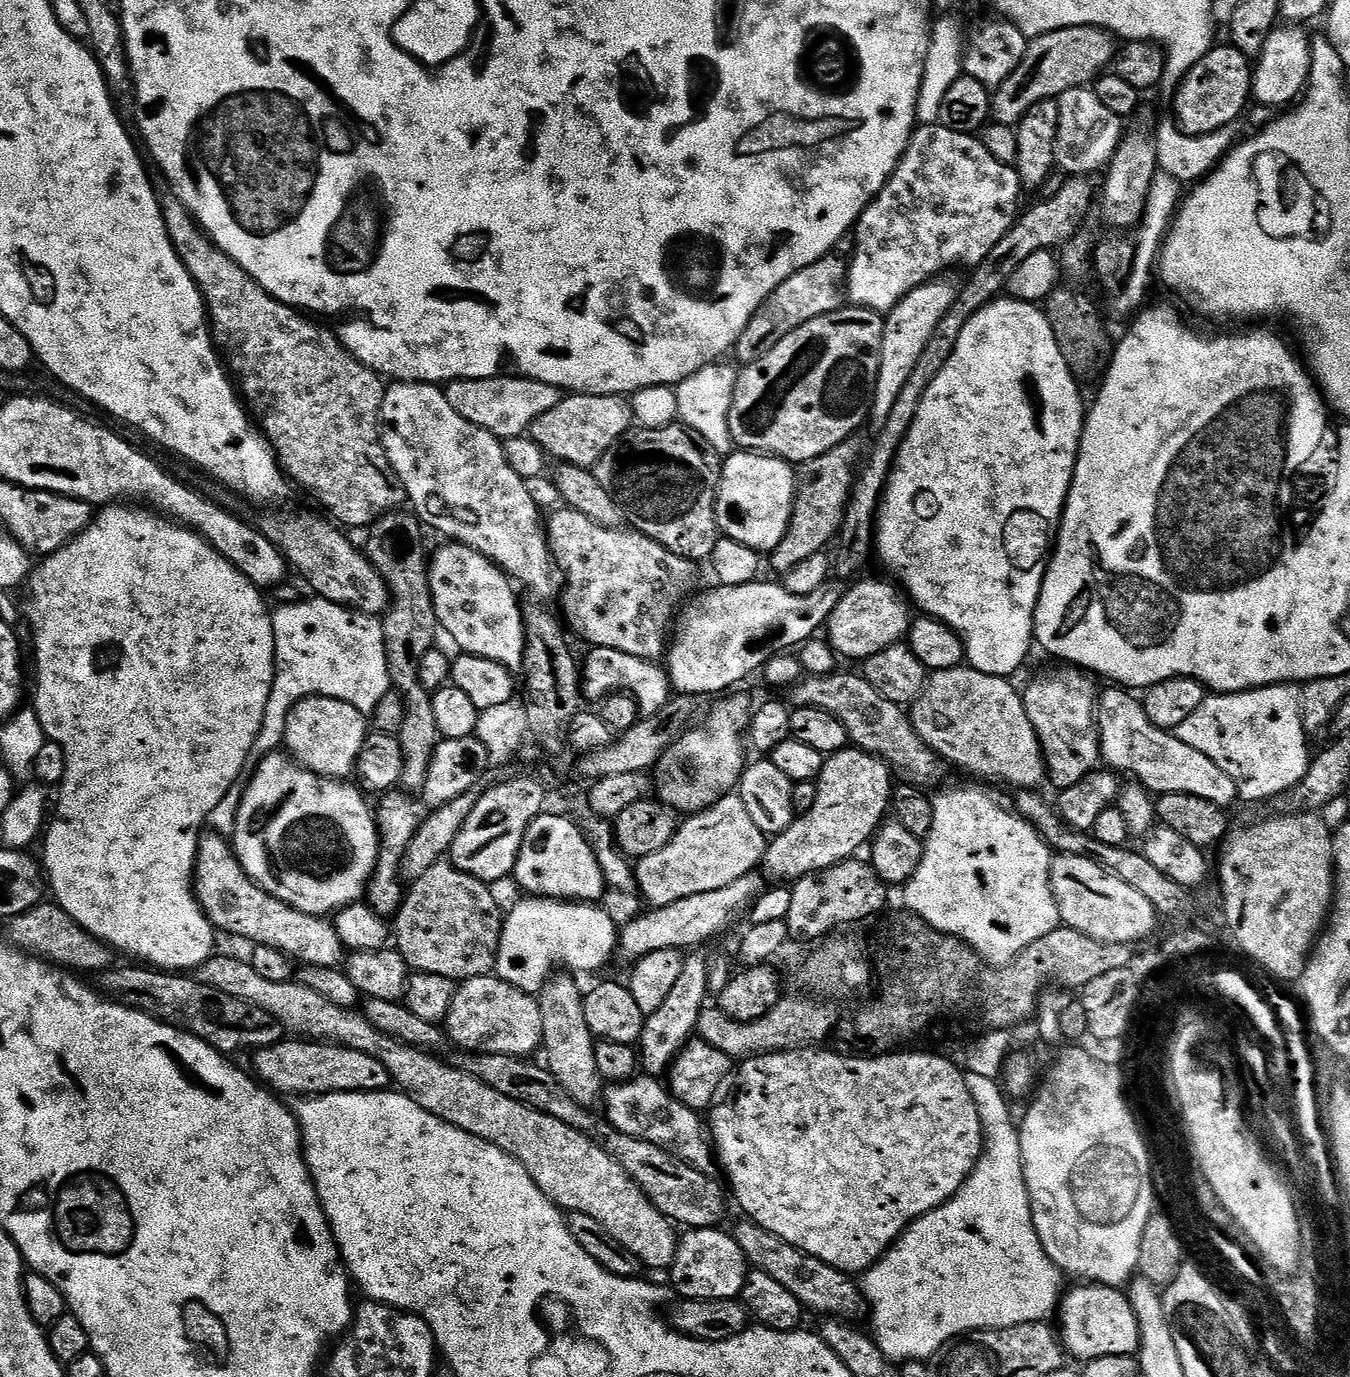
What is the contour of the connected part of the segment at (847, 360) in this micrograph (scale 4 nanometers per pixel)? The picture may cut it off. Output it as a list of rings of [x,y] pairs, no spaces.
[[[845,306],[839,312],[831,312],[822,318],[814,318],[814,322],[806,322],[806,326],[798,326],[786,338],[782,338],[762,358],[755,360],[753,364],[743,365],[739,370],[740,377],[736,380],[736,389],[730,394],[730,404],[738,404],[738,432],[788,432],[788,461],[796,466],[807,465],[813,456],[821,456],[834,446],[838,446],[843,440],[857,435],[870,416],[872,406],[872,391],[876,388],[876,379],[880,369],[880,351],[884,341],[885,317],[881,313],[874,312],[870,308],[859,306]]]

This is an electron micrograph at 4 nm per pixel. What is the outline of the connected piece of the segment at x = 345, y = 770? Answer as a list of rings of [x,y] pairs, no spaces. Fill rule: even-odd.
[[[309,696],[305,700],[299,700],[288,715],[288,725],[284,731],[286,748],[289,748],[287,751],[303,767],[312,772],[319,772],[321,776],[351,777],[365,737],[370,732],[370,728],[364,725],[364,720],[365,713],[329,696]]]

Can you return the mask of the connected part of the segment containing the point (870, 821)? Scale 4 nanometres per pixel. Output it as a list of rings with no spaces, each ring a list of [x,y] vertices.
[[[844,746],[839,752],[831,753],[824,761],[824,768],[816,785],[816,797],[813,798],[808,812],[801,811],[787,830],[771,837],[770,843],[764,849],[763,867],[768,867],[769,874],[777,876],[780,880],[795,882],[801,876],[821,872],[844,860],[853,859],[859,853],[856,851],[864,843],[867,845],[885,823],[884,815],[887,814],[888,808],[890,812],[890,805],[894,800],[894,773],[888,767],[888,761],[855,746]]]

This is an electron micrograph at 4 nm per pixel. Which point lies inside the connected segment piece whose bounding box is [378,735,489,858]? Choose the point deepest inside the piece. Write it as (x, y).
(450, 773)

